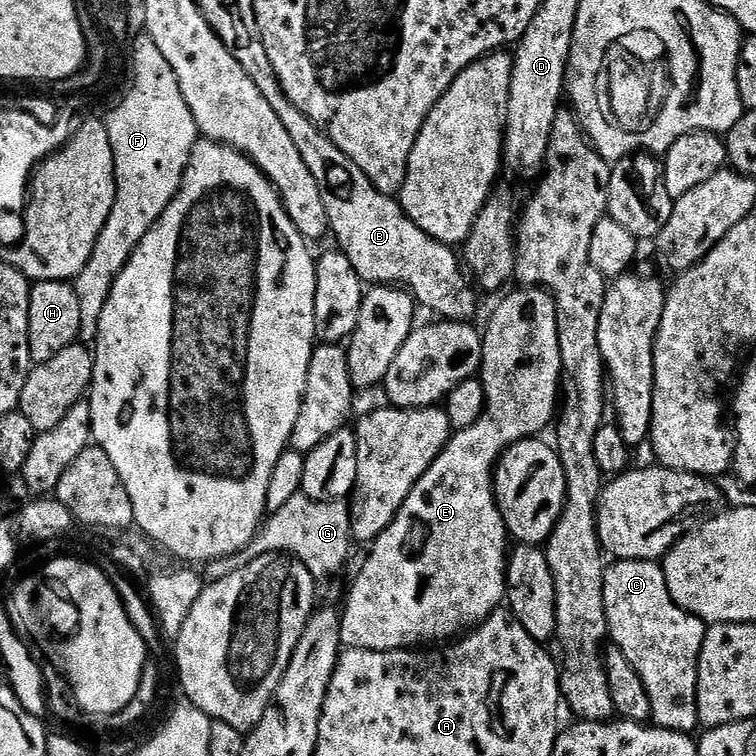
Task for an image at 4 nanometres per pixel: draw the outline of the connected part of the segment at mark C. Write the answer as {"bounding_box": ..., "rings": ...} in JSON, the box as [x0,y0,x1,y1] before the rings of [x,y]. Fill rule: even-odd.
{"bounding_box":[604,559,706,733],"rings":[[[617,559],[615,563],[609,563],[604,574],[604,604],[608,610],[611,639],[615,647],[627,650],[628,660],[645,684],[652,698],[655,723],[675,732],[695,733],[695,728],[701,727],[696,688],[706,633],[705,621],[699,620],[693,612],[688,612],[676,601],[674,593],[668,588],[663,563],[626,559]]]}

